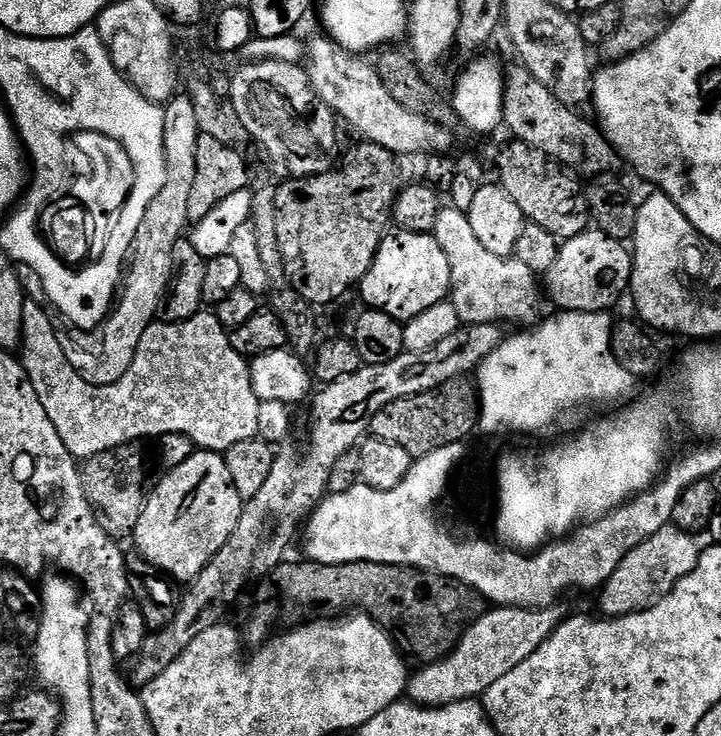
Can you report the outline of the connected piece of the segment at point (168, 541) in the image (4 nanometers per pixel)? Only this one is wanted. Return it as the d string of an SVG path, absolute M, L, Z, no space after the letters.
M197 450L190 458L186 458L186 462L182 462L182 466L167 469L148 493L144 501L142 518L138 518L138 526L134 533L135 551L145 556L154 567L173 581L196 580L198 574L206 570L214 554L218 554L218 550L226 546L230 534L234 534L244 513L245 503L234 486L234 478L230 478L230 466L226 466L223 455L218 452Z

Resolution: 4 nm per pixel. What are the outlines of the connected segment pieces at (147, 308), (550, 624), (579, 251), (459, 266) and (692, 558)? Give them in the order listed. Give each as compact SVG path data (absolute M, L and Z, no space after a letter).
M187 94L173 96L164 108L166 182L135 230L130 263L122 280L118 303L113 307L108 319L97 328L92 328L89 332L78 328L69 331L69 336L60 336L60 345L66 350L70 349L72 365L90 384L118 382L118 378L122 378L122 374L130 370L130 362L134 362L138 342L142 342L142 334L146 334L146 330L157 319L166 286L172 277L174 242L182 239L190 224L190 190L194 188L198 138L201 134L198 114L191 97Z
M496 606L485 611L484 616L474 621L466 630L466 634L459 640L456 649L451 654L435 660L433 664L419 667L416 670L418 672L415 671L409 677L406 689L409 701L424 707L440 707L456 701L481 697L503 675L514 670L514 666L526 662L526 658L530 658L530 654L534 654L534 650L538 650L538 646L542 646L542 642L546 642L550 638L550 634L554 634L554 630L565 619L565 616L566 612L563 612L560 606L550 608L502 608Z
M585 230L567 237L561 243L558 258L554 258L554 266L550 266L542 280L547 299L549 296L561 312L608 312L623 296L625 299L631 283L631 251L599 230Z
M441 207L434 235L438 246L442 246L446 254L446 262L450 262L452 275L450 302L458 310L461 325L532 326L537 323L541 315L540 296L542 300L537 273L532 272L530 266L522 266L522 262L514 258L490 254L490 250L486 250L486 246L478 242L477 236L474 235L474 226L470 226L468 213L463 207Z
M669 526L658 530L654 538L646 538L642 546L634 546L626 558L610 574L603 588L599 589L600 608L605 617L625 616L634 612L641 612L643 608L649 608L686 578L690 570L694 570L700 561L701 545L696 545L697 537L690 532L683 532L681 528Z

